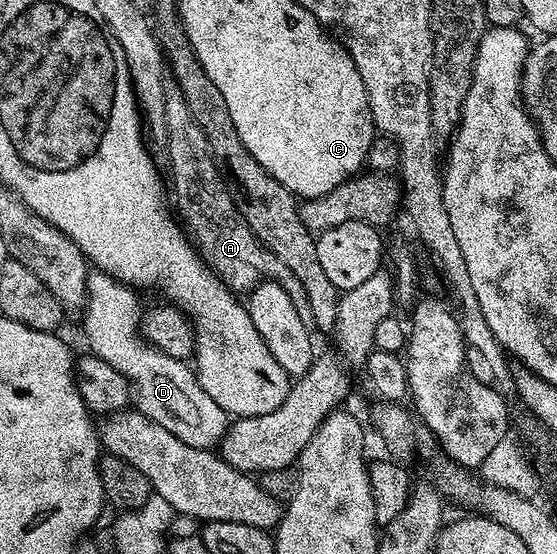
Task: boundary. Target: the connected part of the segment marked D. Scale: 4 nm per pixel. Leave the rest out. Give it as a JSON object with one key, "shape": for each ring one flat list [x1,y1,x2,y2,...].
{"shape":[[95,269,88,274,87,302,81,318,91,346,88,347,90,354,101,357,105,365,113,365,127,379,134,406,145,417,161,425,161,429,169,429,185,445,214,448,227,434,227,412,201,389,194,370,184,360,161,353,141,341,141,306,134,294,138,295,128,284,118,283,104,271]]}

